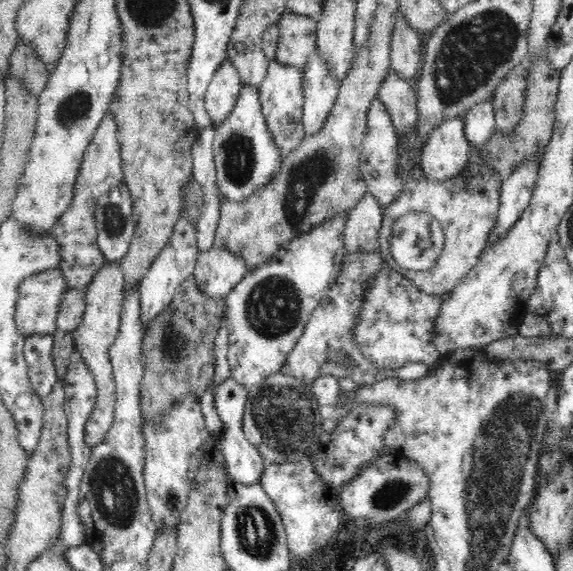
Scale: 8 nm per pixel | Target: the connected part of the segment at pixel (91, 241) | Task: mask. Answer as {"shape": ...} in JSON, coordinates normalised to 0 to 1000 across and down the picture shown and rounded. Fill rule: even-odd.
{"shape":[[[188,191],[169,221],[168,235],[148,264],[136,313],[129,327],[126,359],[99,384],[89,410],[99,420],[105,443],[103,469],[120,504],[147,511],[175,469],[188,455],[169,429],[168,357],[182,338],[208,326],[216,315],[213,299],[209,249],[204,238],[206,222]]]}

